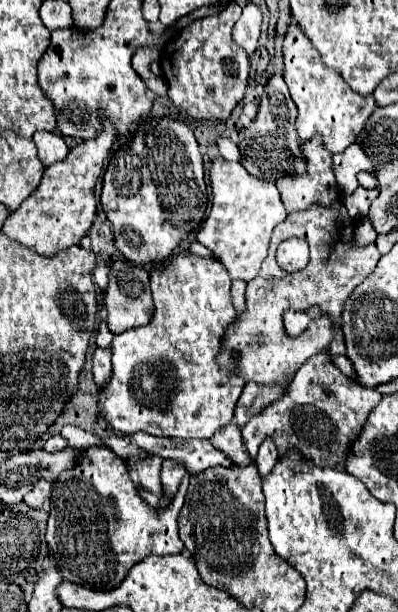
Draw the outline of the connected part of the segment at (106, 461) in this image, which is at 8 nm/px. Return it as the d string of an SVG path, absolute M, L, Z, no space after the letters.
M90 446L76 472L66 472L52 486L52 510L46 542L64 580L110 590L118 586L132 564L148 554L178 554L184 546L178 534L178 514L185 502L190 474L182 479L168 508L152 508L134 486L126 462L106 446Z

